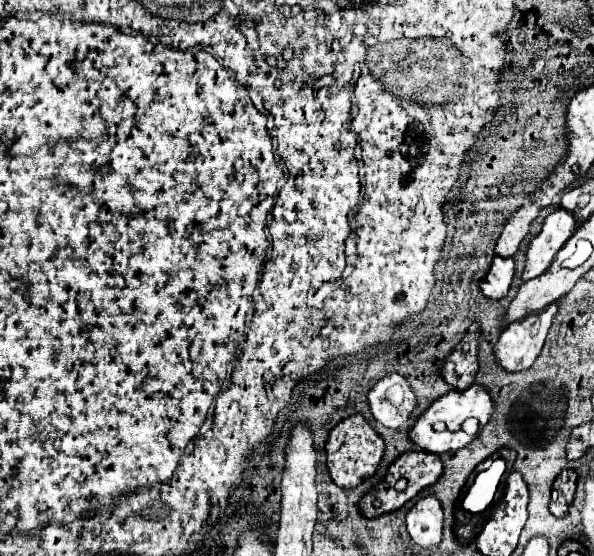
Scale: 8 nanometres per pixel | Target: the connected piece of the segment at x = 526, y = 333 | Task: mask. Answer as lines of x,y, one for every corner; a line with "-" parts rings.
557,304
549,306
539,314
531,314
531,318
513,322
509,330
503,330
497,344
493,346
497,366
505,372
521,372
533,366
543,348
555,314

